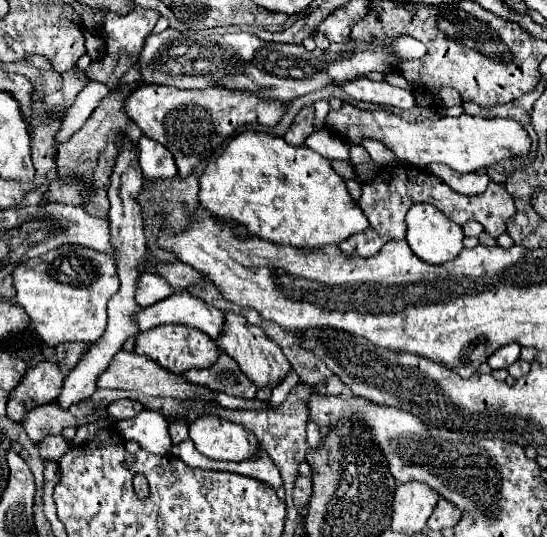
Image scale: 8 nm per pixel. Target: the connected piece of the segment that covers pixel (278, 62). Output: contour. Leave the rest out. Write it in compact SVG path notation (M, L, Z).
M167 28L161 34L151 34L145 38L143 52L137 60L141 82L157 84L157 86L173 86L173 88L227 88L227 90L245 90L255 94L261 100L277 100L281 104L293 102L297 96L305 96L309 92L325 88L331 80L347 82L357 76L365 76L373 70L391 72L395 64L391 64L391 52L395 56L421 58L427 48L419 44L419 40L411 36L401 36L393 48L383 48L373 42L345 42L331 44L329 50L321 52L315 48L307 52L303 44L277 44L265 42L249 32L235 32L213 36L207 42L195 42L185 38L181 32Z

